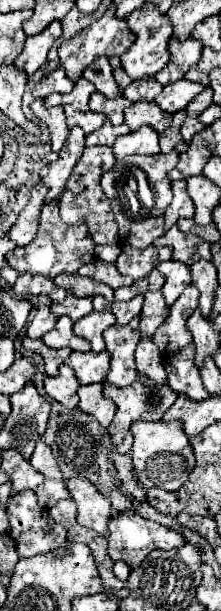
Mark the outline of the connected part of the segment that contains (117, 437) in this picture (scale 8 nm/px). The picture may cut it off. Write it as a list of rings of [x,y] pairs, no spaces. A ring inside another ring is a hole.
[[[138,374],[134,384],[130,384],[130,388],[114,388],[114,384],[104,384],[104,394],[110,396],[116,406],[118,406],[118,412],[116,412],[116,418],[114,422],[110,424],[108,432],[112,436],[112,442],[114,446],[118,448],[120,454],[128,454],[130,448],[132,448],[132,436],[130,436],[130,424],[134,424],[136,420],[162,420],[162,414],[174,404],[174,400],[178,398],[178,394],[168,386],[168,384],[162,384],[162,388],[158,386],[148,386],[146,384],[146,376]]]

